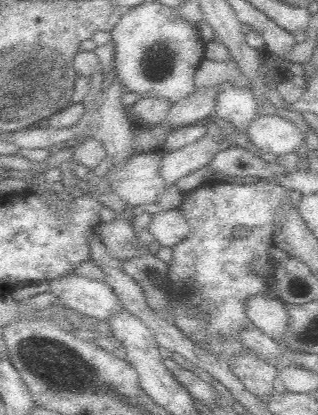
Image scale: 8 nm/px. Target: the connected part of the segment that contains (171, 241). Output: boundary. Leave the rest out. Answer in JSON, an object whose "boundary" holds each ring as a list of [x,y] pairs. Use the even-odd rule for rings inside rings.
{"boundary":[[[170,209],[154,214],[149,228],[159,246],[173,248],[186,237],[189,232],[189,223],[178,209]]]}

